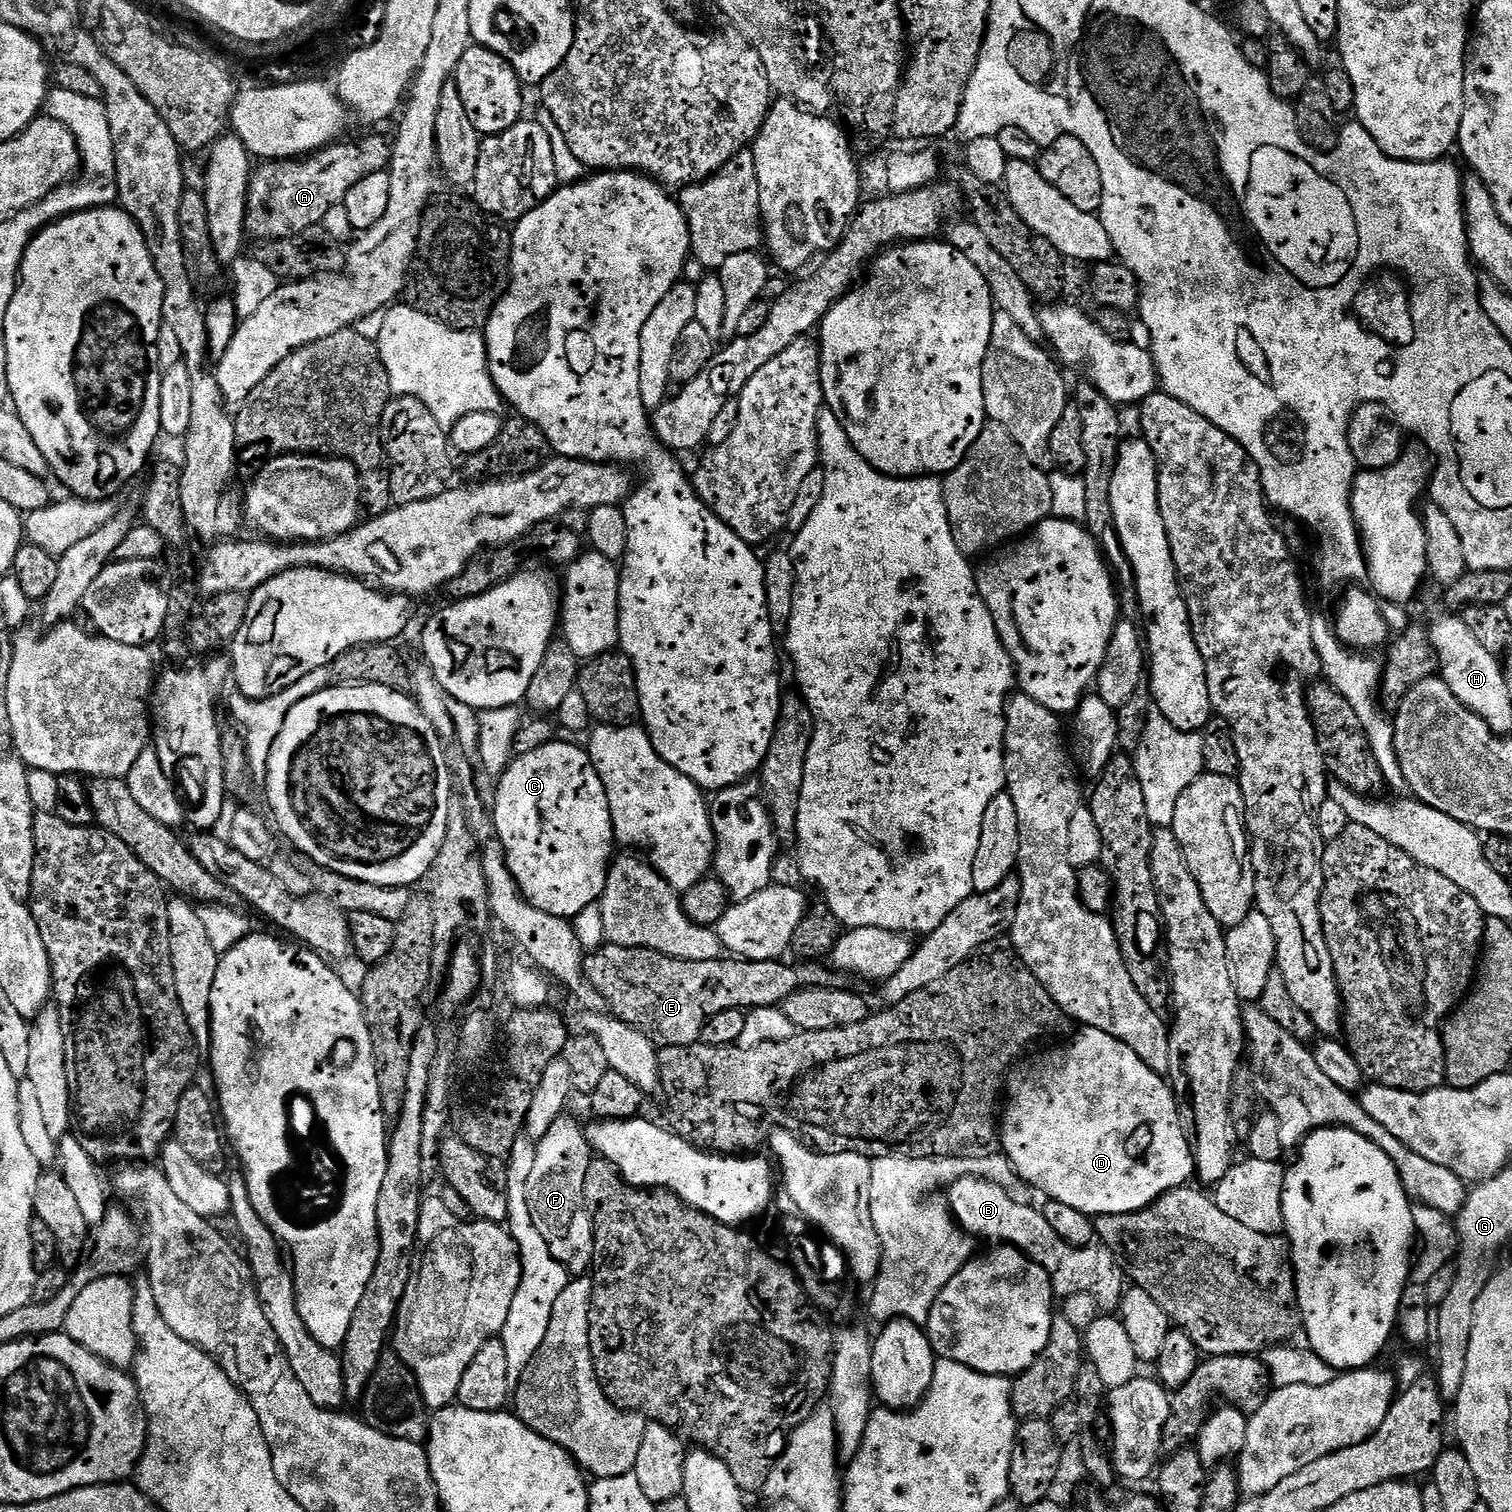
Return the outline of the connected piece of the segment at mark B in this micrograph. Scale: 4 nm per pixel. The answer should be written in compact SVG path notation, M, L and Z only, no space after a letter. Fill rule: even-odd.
M964 1176L955 1180L947 1189L946 1203L956 1223L969 1236L985 1236L988 1240L996 1240L992 1242L1014 1247L1042 1266L1057 1297L1065 1298L1081 1292L1092 1295L1101 1309L1119 1309L1120 1299L1126 1291L1126 1273L1116 1255L1103 1244L1093 1242L1086 1248L1072 1248L1058 1238L1058 1233L1050 1227L1050 1222L1046 1222L1039 1207L1018 1203L1001 1184L984 1180L981 1176Z

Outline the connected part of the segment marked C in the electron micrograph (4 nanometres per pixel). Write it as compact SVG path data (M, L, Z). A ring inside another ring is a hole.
M560 743L547 744L513 759L495 781L496 805L491 805L490 815L495 835L504 847L510 874L516 879L524 899L538 910L546 910L546 914L572 920L604 895L608 870L614 860L614 833L610 802L587 751L581 745L579 748L576 744Z

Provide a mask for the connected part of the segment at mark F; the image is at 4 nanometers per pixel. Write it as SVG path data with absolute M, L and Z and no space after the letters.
M571 1114L559 1116L543 1138L536 1141L534 1170L530 1170L530 1178L526 1182L530 1218L534 1218L538 1234L546 1238L550 1254L554 1254L557 1262L570 1274L584 1274L593 1267L592 1242L596 1239L596 1227L592 1224L593 1212L588 1209L584 1197L586 1170L590 1170L593 1159L585 1125L580 1125Z

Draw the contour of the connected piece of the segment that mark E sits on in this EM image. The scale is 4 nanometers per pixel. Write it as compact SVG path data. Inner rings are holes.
M605 943L585 955L584 972L588 981L614 1005L615 1015L648 1036L655 1045L689 1048L699 1041L706 1022L714 1014L722 1014L722 1010L774 1008L802 988L845 987L845 977L823 963L800 962L797 968L784 963L783 959L739 958L690 962L654 950Z

